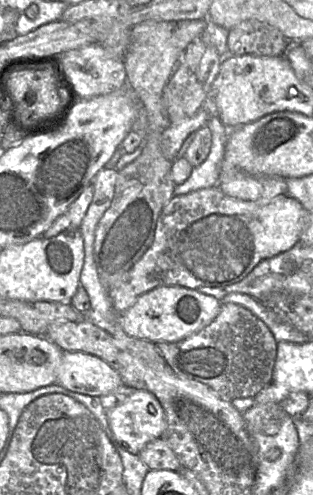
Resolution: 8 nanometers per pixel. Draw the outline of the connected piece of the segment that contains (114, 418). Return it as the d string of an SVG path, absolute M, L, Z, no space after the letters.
M128 390L125 401L107 410L106 416L116 442L134 455L138 455L149 442L161 438L166 428L166 416L160 402L146 390Z

